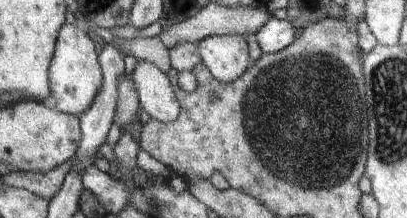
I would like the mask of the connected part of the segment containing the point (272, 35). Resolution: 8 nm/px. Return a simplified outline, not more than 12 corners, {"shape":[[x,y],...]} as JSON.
{"shape":[[271,16],[255,34],[263,54],[289,47],[291,23]]}

